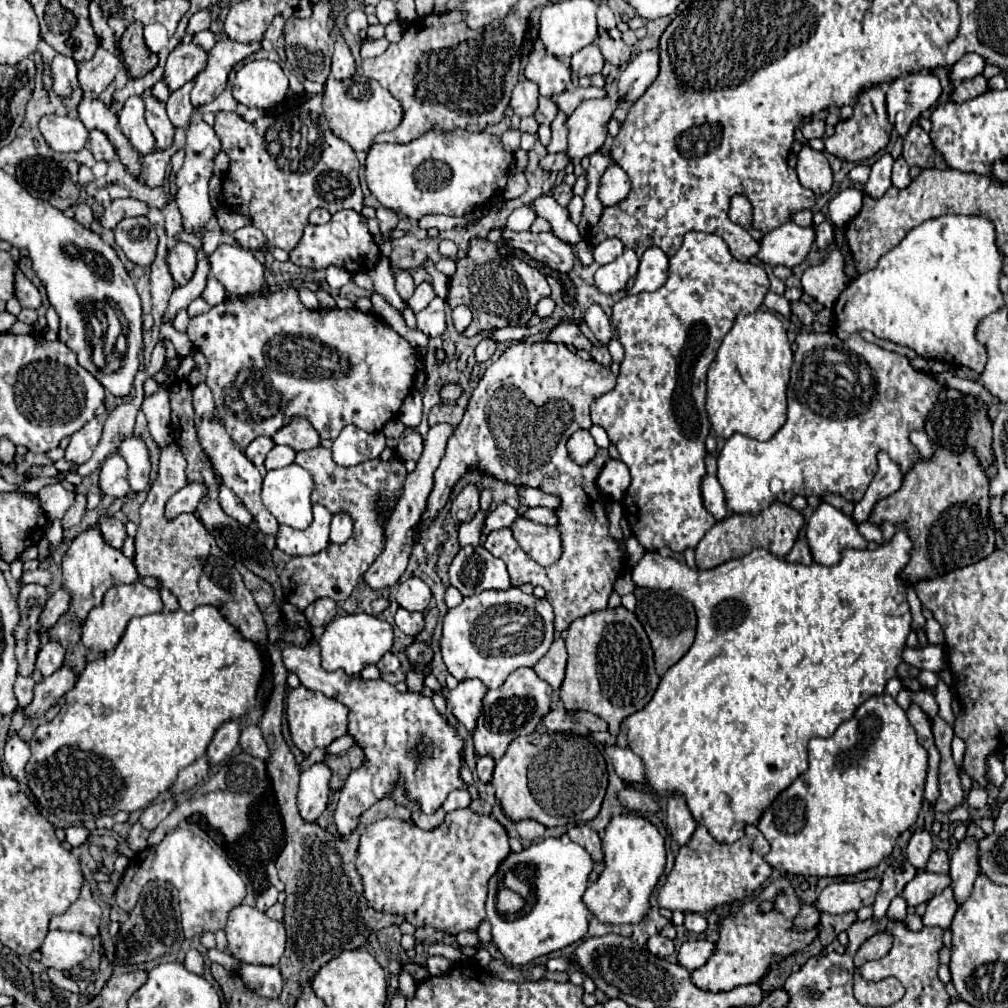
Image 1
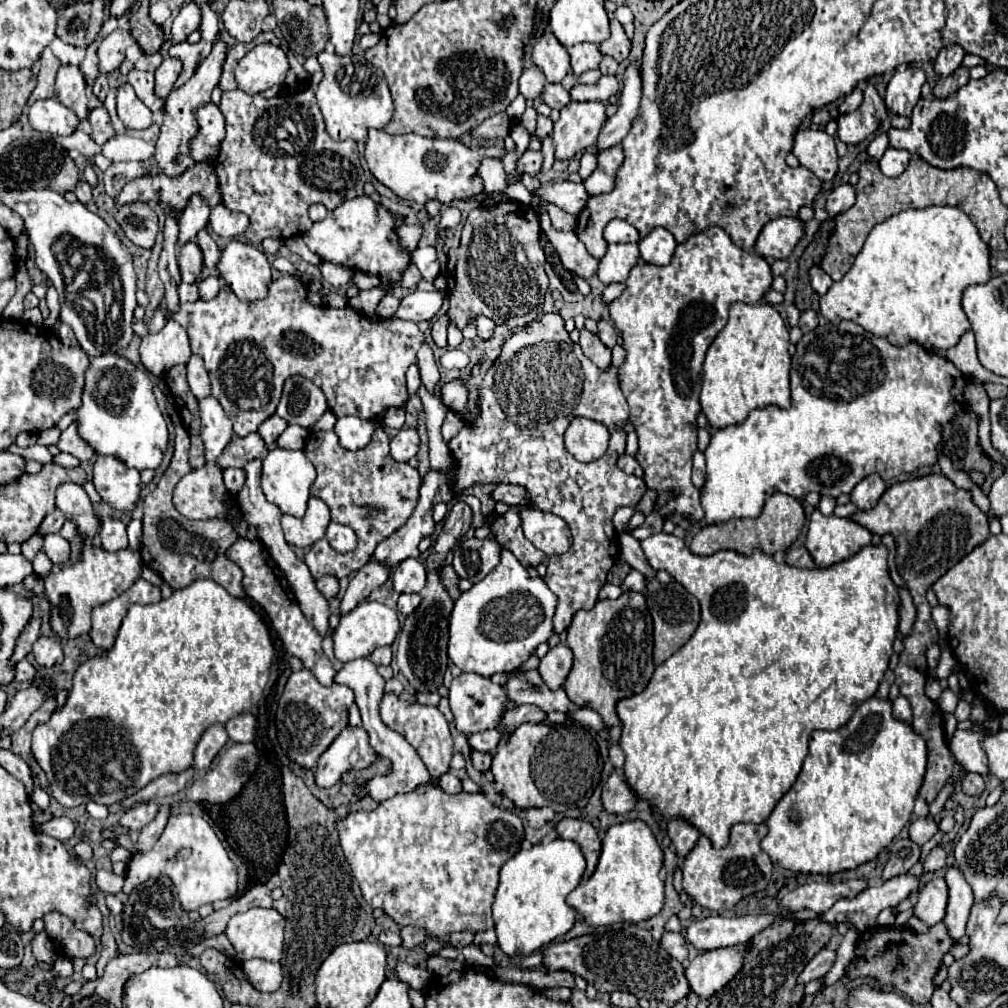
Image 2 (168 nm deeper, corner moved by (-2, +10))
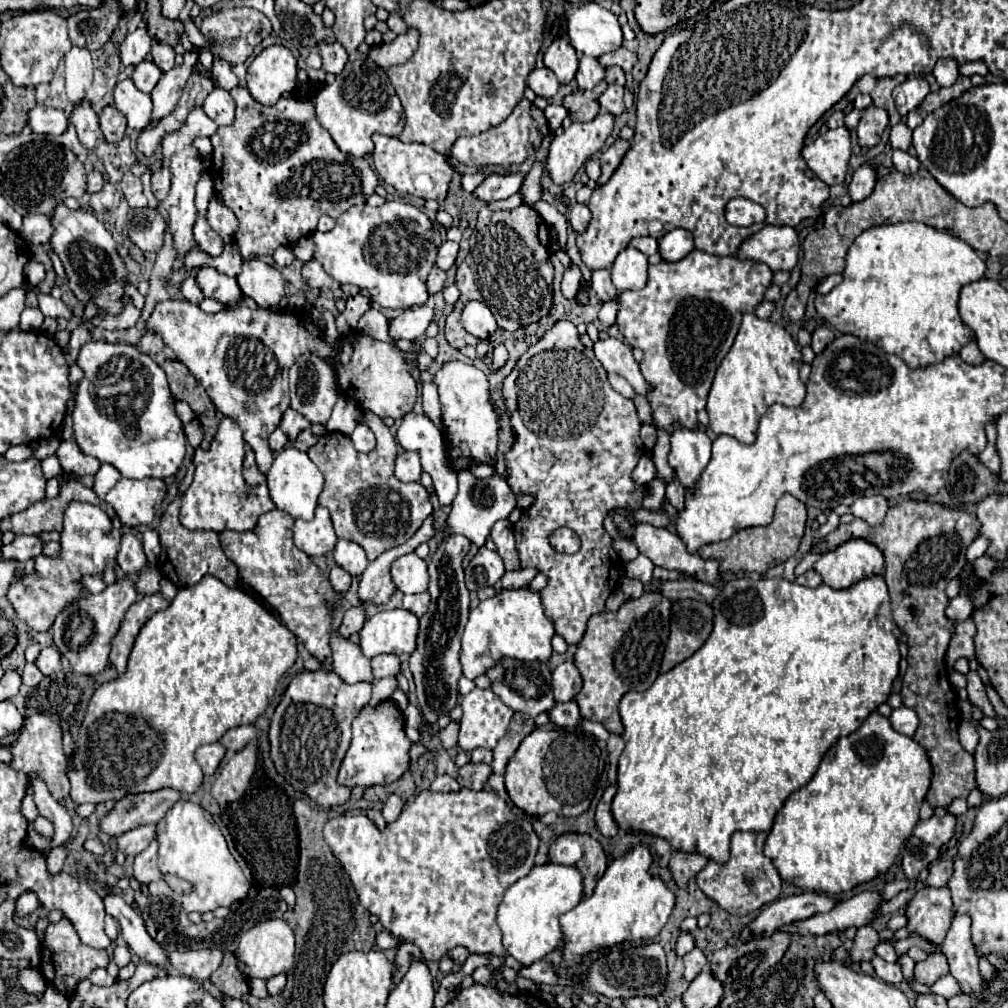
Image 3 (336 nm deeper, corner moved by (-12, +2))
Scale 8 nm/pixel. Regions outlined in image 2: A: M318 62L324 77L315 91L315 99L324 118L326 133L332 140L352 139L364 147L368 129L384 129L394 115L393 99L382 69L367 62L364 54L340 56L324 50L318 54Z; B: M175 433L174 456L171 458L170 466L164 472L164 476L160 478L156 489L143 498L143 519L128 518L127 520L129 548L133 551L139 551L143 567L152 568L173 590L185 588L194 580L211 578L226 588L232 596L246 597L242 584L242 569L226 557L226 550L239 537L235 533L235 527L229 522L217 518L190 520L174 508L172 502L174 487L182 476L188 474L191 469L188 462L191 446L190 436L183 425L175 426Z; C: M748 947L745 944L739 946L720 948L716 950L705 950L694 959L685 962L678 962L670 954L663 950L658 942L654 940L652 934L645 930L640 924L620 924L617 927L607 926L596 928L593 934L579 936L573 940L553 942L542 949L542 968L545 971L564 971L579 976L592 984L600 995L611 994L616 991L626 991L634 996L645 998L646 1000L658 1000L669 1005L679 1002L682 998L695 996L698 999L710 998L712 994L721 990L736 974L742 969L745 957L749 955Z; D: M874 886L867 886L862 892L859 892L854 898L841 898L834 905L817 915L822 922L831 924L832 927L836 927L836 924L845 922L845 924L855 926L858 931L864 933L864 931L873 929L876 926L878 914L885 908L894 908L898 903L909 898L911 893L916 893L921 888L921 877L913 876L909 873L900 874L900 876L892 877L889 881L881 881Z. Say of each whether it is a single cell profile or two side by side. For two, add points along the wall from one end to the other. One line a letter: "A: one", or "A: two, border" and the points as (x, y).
A: one
B: two, border (142, 520), (142, 536), (139, 551)
C: two, border (684, 964), (683, 973), (692, 995)
D: one

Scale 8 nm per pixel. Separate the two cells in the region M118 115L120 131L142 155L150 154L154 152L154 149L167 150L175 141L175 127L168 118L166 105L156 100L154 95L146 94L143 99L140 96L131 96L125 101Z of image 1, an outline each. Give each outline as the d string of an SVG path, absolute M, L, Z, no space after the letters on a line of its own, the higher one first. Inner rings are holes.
M146 94L143 98L145 103L145 120L148 128L152 131L156 142L156 149L167 150L175 141L175 127L168 118L165 103L154 98L154 95Z
M131 96L125 101L118 115L120 131L136 151L142 155L154 152L156 142L145 120L144 100L140 96Z

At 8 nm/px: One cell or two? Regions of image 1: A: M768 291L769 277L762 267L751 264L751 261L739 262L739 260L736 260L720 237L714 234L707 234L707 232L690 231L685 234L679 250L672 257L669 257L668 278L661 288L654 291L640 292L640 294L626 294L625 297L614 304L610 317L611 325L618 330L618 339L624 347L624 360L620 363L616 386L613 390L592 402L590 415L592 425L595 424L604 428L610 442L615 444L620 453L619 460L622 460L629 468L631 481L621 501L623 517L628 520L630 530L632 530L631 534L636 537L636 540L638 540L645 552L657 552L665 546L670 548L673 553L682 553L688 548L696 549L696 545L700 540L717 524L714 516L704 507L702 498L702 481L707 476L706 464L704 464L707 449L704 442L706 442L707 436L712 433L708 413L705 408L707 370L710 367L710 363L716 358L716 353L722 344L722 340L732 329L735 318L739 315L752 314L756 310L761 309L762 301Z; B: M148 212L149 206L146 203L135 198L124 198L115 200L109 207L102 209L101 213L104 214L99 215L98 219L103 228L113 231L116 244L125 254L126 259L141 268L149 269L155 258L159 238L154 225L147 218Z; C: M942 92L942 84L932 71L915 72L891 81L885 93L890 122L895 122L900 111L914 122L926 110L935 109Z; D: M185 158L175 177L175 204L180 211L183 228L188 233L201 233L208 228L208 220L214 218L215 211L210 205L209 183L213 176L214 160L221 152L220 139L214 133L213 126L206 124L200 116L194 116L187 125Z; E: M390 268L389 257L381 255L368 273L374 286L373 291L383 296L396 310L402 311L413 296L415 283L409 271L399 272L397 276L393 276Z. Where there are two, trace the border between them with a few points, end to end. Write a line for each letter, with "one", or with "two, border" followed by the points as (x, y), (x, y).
A: one
B: two, border (146, 215), (124, 217), (115, 226), (113, 231)
C: one
D: one
E: two, border (395, 276), (394, 289), (406, 303)

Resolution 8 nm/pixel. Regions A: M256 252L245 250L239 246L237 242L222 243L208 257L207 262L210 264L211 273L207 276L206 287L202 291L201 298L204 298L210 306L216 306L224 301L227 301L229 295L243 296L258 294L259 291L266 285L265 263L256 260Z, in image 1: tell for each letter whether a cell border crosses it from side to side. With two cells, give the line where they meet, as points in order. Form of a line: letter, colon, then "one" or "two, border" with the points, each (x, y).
A: two, border (211, 273), (220, 284), (228, 295)

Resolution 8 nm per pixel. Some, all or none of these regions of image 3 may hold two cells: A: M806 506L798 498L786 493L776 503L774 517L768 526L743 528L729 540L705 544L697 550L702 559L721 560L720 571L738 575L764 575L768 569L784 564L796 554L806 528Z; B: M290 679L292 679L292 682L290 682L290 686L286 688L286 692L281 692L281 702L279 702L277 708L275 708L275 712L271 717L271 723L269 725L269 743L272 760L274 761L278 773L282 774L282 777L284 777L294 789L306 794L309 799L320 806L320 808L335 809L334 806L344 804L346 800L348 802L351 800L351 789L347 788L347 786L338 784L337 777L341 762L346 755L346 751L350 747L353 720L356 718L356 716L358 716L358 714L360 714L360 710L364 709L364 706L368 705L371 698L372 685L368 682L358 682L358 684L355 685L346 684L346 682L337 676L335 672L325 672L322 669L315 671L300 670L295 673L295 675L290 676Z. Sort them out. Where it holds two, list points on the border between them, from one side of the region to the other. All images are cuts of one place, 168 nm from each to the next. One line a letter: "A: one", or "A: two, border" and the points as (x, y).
A: one
B: one

